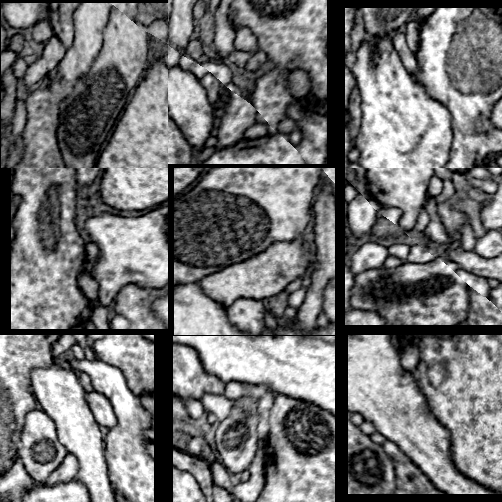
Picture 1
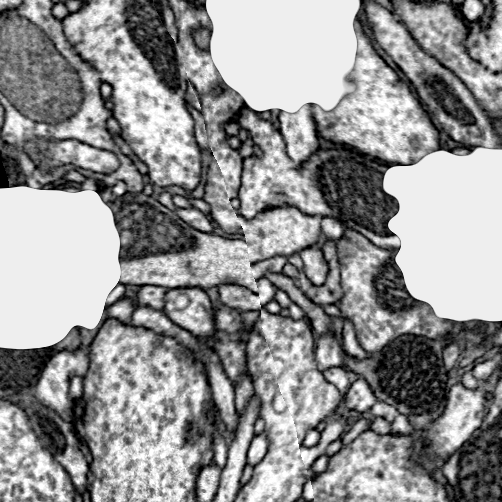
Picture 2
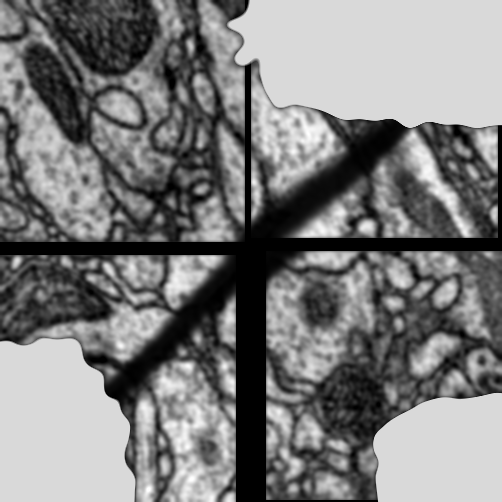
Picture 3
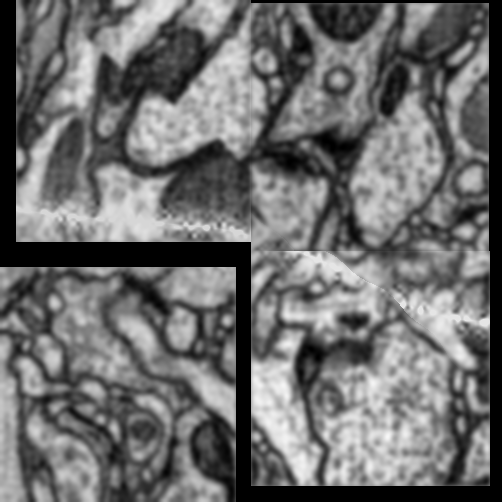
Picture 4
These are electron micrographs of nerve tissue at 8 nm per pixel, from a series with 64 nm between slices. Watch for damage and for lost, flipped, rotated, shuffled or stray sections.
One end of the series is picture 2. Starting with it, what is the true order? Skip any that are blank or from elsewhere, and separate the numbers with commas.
2, 3, 4, 1

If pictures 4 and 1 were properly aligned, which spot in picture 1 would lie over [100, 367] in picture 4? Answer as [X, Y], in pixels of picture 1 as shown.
[179, 386]

